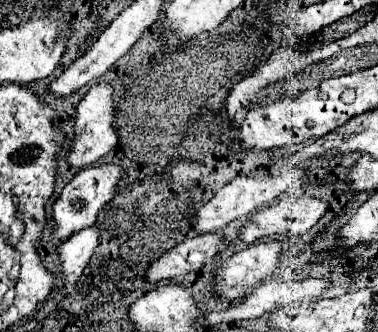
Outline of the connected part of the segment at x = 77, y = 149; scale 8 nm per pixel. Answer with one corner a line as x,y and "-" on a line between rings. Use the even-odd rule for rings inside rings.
100,82
100,84
94,84
88,94
82,98
82,102
78,104
76,108
76,126
74,126
74,132
78,134
74,138
74,144
72,144
72,150
68,154
68,162
72,166
86,166
90,164
92,160
100,160
102,156
106,156
116,144
118,144
118,136
116,136
116,130
114,130
114,106
112,106
112,92
114,92
114,86
110,82

